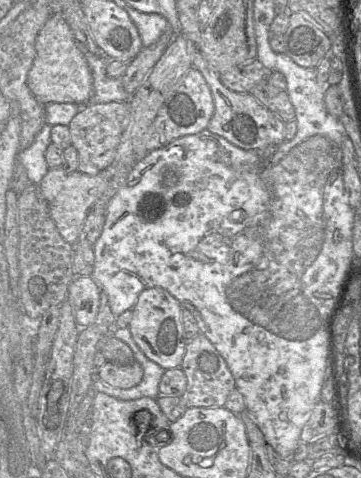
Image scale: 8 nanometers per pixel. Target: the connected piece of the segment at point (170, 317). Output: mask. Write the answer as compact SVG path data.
M160 287L143 290L134 307L129 329L144 355L164 370L180 368L187 340L183 335L182 306L168 291Z

